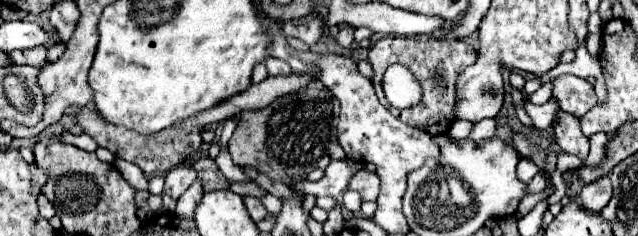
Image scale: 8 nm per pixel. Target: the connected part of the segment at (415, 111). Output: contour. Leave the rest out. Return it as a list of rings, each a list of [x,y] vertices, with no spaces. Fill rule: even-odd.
[[[387,36],[387,38],[379,38],[367,54],[367,62],[373,68],[373,84],[377,90],[377,96],[381,100],[381,104],[385,108],[389,108],[389,112],[399,118],[401,122],[409,124],[409,126],[417,126],[423,130],[429,130],[433,136],[441,136],[447,134],[455,116],[455,86],[457,86],[457,78],[459,74],[475,64],[477,60],[477,52],[473,50],[471,44],[463,42],[463,40],[433,40],[433,38],[397,38],[397,36]],[[391,64],[401,64],[405,68],[411,70],[411,74],[417,78],[417,82],[423,88],[423,98],[417,106],[399,110],[393,108],[389,104],[389,100],[385,98],[383,92],[383,74]]]

